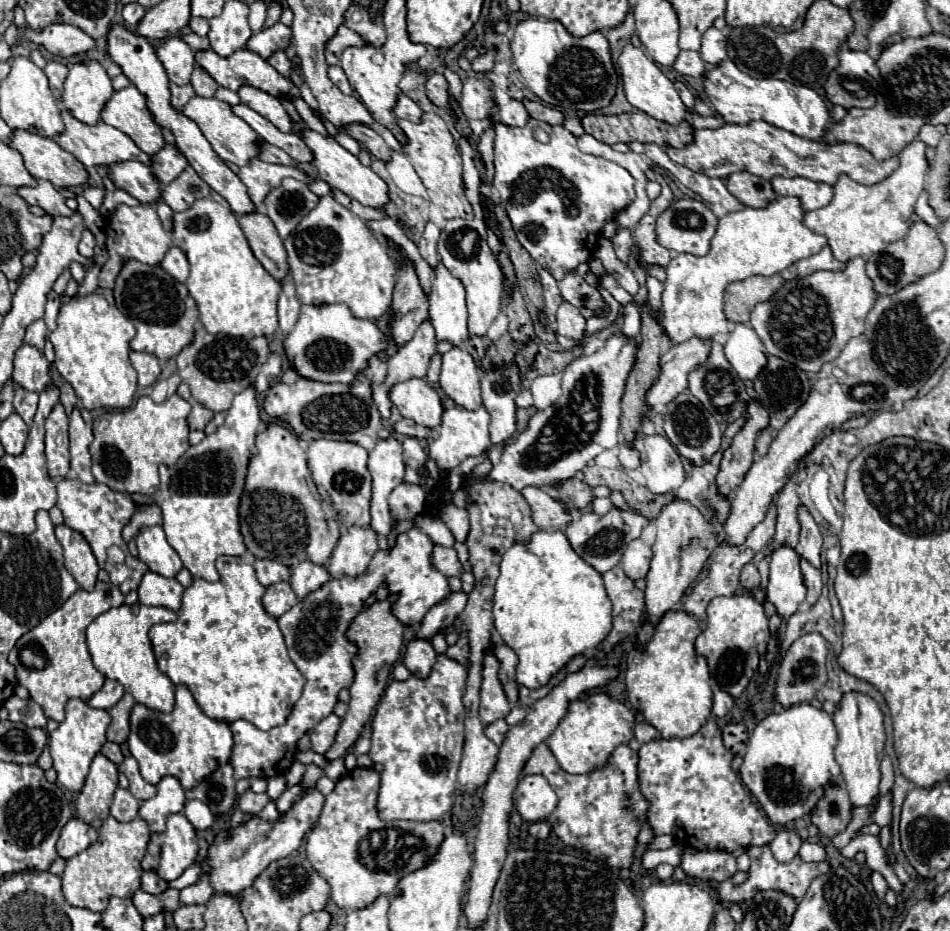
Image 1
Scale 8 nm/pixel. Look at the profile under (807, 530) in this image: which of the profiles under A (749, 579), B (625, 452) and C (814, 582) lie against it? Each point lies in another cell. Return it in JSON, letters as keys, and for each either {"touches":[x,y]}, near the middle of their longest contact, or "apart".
{"A":"apart","B":"apart","C":{"touches":[810,563]}}

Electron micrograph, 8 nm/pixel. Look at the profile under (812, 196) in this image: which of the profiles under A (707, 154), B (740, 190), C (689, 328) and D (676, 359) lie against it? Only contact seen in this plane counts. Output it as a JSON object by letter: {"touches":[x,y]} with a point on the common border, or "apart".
{"A":{"touches":[802,177]},"B":{"touches":[773,189]},"C":{"touches":[796,197]},"D":"apart"}

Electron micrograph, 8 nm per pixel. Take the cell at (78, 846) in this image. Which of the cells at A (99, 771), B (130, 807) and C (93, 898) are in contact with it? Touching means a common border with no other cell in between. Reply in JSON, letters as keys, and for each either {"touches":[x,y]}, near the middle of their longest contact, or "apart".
{"A":{"touches":[86,822]},"B":"apart","C":{"touches":[86,848]}}

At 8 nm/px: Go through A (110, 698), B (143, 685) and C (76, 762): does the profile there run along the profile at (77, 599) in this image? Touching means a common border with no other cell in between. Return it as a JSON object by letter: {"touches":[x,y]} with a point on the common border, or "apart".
{"A":{"touches":[96,691]},"B":{"touches":[86,640]},"C":{"touches":[65,705]}}

